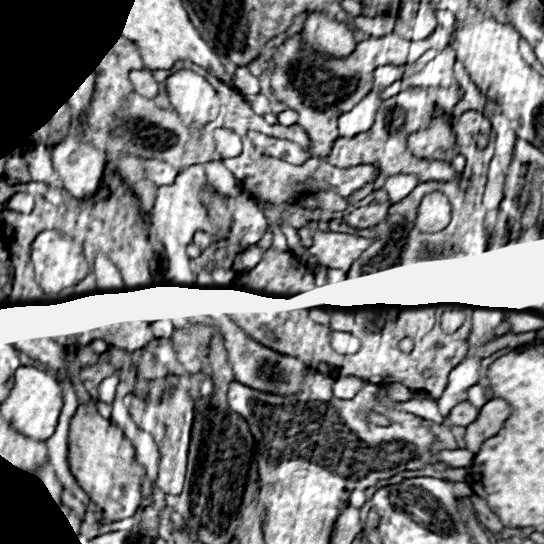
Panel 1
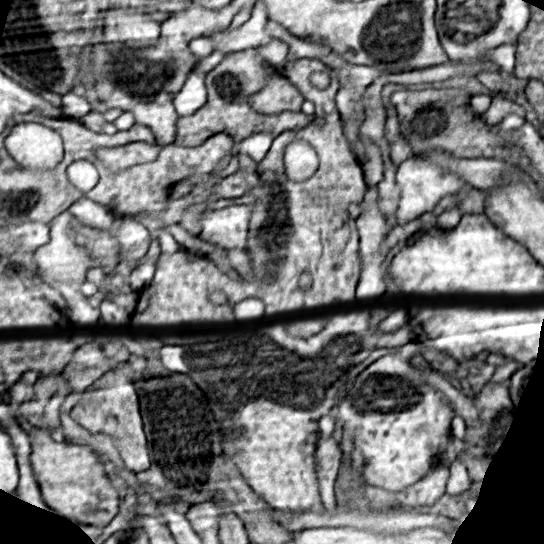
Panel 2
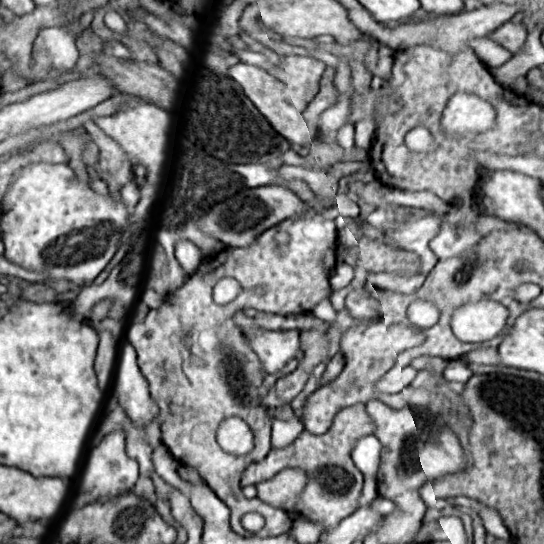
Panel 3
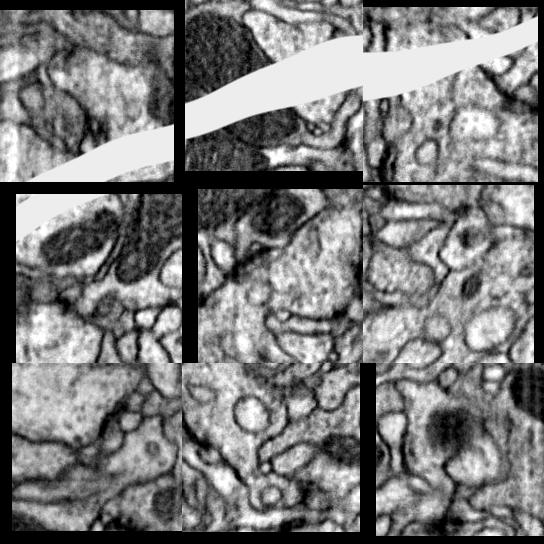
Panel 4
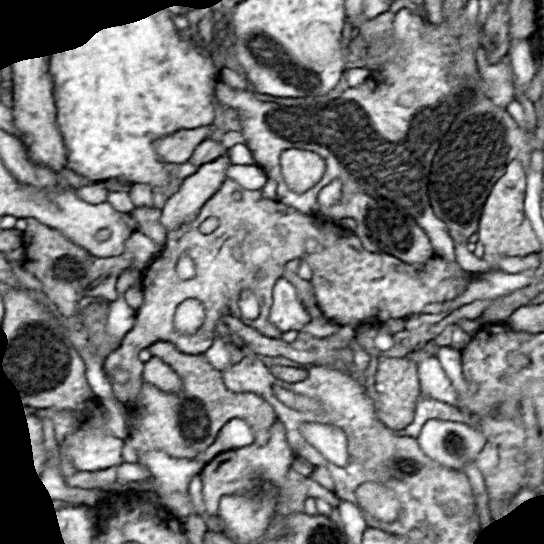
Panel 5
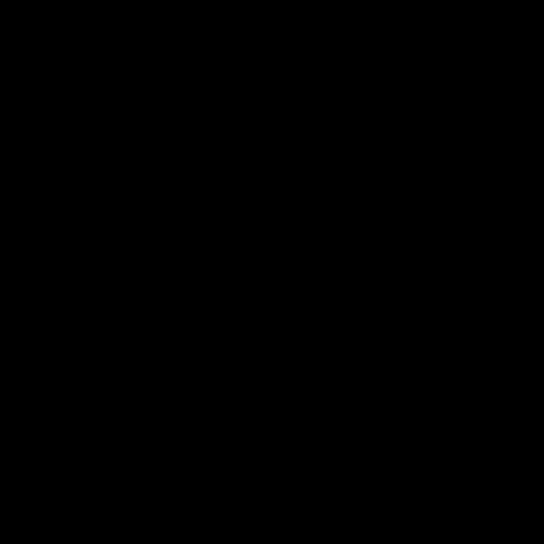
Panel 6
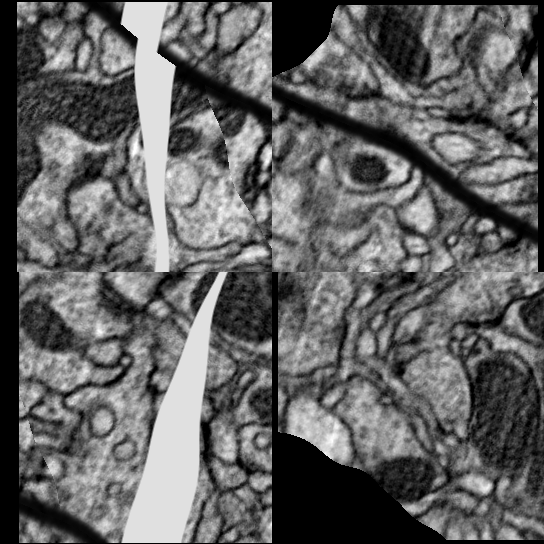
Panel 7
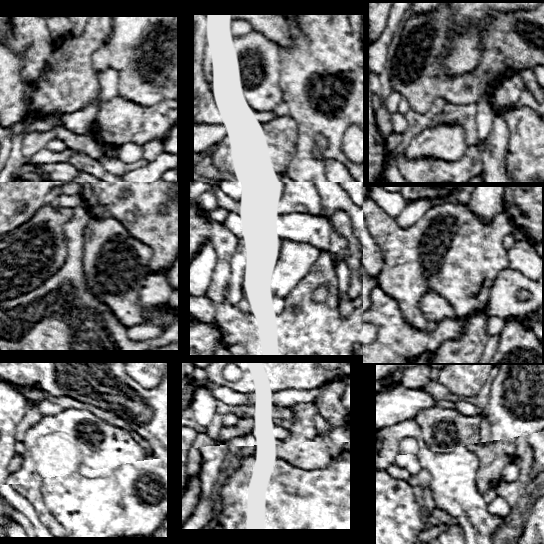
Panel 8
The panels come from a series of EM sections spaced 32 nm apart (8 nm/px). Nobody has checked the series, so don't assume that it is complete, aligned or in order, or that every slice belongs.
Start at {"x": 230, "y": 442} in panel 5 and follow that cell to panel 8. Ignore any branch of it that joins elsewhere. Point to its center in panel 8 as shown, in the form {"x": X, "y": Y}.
{"x": 395, "y": 203}

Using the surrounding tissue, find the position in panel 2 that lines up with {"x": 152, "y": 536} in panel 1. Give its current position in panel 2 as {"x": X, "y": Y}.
{"x": 140, "y": 520}

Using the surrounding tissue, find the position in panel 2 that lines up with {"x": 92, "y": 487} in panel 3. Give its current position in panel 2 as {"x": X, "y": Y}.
{"x": 445, "y": 173}

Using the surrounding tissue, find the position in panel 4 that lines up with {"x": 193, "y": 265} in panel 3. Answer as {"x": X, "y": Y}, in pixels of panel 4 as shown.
{"x": 229, "y": 266}

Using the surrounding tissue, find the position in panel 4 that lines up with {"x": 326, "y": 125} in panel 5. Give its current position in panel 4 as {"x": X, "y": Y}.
{"x": 155, "y": 228}

